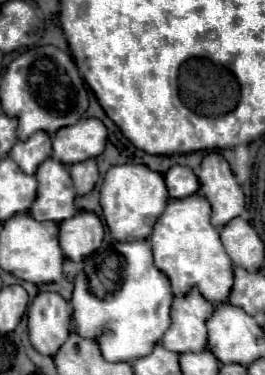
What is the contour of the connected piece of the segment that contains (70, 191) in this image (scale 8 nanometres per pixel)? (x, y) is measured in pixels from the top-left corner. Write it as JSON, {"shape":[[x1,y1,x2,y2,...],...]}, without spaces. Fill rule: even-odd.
{"shape":[[54,158,44,160,36,172,38,194,30,208,30,214,36,220,52,220,62,222,76,214,74,208,74,186,70,172,64,164]]}

